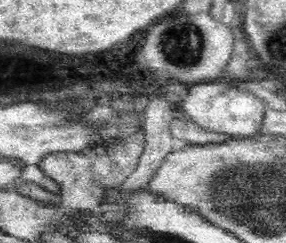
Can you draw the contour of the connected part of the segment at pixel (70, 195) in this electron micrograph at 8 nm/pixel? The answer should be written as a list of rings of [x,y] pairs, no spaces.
[[[137,133],[114,147],[91,147],[81,152],[51,152],[43,155],[36,164],[45,176],[59,185],[59,192],[51,192],[36,182],[24,181],[16,185],[23,196],[42,204],[71,210],[89,210],[95,213],[103,200],[103,190],[107,186],[122,186],[135,172],[144,151],[144,133]]]

